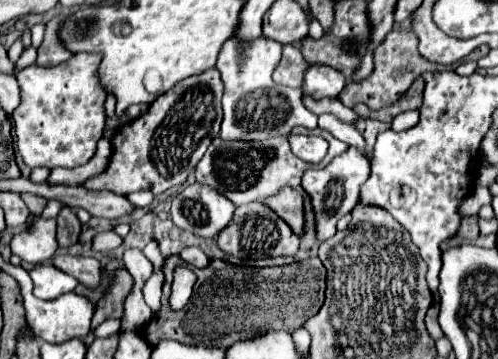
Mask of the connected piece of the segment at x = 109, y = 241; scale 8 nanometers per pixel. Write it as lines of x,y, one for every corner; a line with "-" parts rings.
99,232
93,236
93,242
91,242
91,248
97,250
97,252
109,252
109,250
115,250
123,244
123,238
117,236
115,232

